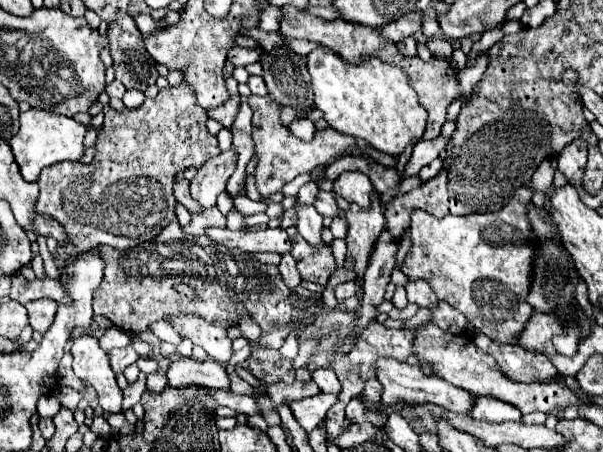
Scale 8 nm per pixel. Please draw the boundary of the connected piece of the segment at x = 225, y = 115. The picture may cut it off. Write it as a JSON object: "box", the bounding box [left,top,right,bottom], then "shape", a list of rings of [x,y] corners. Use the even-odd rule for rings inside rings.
{"box":[207,95,241,129],"shape":[[[239,95],[229,97],[229,99],[225,101],[225,105],[215,107],[215,109],[207,109],[207,117],[223,123],[223,125],[229,129],[229,127],[233,125],[233,119],[235,119],[235,113],[237,113],[237,107],[239,107],[239,101],[241,101]]]}

